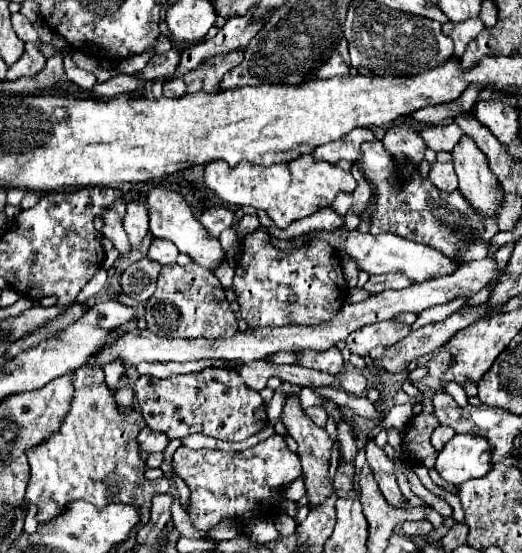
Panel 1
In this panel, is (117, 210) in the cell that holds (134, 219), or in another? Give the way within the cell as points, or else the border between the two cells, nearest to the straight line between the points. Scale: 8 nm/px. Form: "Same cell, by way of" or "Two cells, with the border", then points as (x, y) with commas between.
Two cells, with the border (127, 200), (126, 214), (123, 218), (123, 222), (125, 232), (128, 234), (129, 242), (131, 243), (133, 251)

